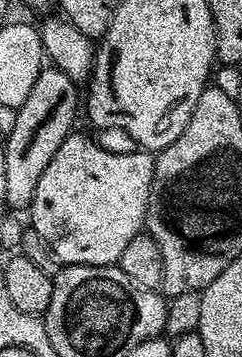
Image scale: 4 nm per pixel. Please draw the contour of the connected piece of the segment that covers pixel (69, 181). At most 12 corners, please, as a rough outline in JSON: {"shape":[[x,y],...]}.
{"shape":[[71,132],[28,208],[62,265],[117,265],[154,157]]}

